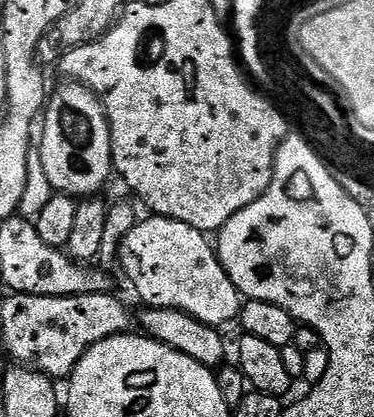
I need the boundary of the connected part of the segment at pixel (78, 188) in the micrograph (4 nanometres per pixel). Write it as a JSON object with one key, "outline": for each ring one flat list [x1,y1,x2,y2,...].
{"outline":[[63,82,58,92,49,96,44,108,46,124,42,127,40,146,44,172,53,190,71,197,94,197,112,179,114,143,110,139,110,123,97,95,80,83]]}

